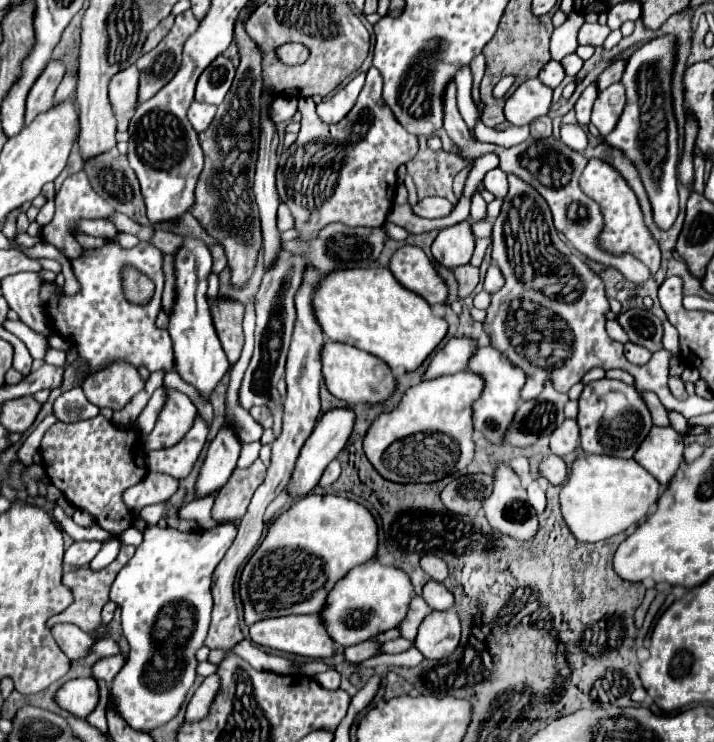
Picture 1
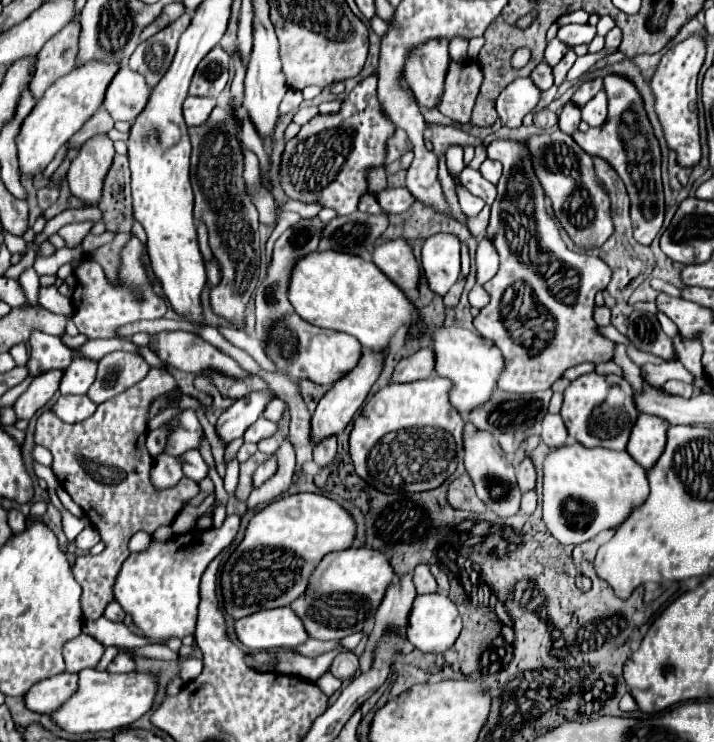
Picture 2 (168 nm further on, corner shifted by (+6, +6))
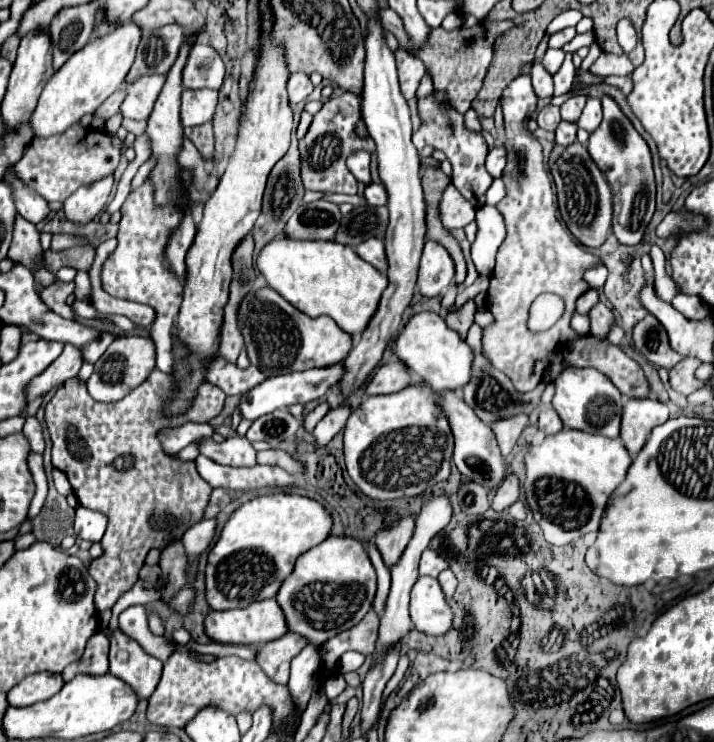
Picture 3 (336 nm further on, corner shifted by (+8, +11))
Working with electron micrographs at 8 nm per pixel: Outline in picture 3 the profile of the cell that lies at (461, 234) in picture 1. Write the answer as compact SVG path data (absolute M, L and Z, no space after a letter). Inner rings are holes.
M427 241L421 257L421 267L419 267L417 291L423 297L441 295L453 281L453 275L455 275L455 267L447 249L443 249L435 241Z

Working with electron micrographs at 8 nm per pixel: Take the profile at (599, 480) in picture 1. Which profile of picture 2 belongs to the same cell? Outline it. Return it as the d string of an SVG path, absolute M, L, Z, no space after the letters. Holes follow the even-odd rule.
M575 442L553 450L545 458L543 520L561 544L583 544L601 530L619 528L647 496L647 472L627 452L585 448Z

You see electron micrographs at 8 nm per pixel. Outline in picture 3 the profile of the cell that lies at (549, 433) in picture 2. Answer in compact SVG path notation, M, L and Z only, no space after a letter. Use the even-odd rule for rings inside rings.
M543 409L541 411L541 415L539 415L539 429L545 435L553 435L553 433L559 433L563 429L563 423L561 423L559 415L555 413L555 409Z

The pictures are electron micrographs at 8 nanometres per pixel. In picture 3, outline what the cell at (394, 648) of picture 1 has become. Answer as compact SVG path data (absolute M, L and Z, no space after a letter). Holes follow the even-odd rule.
M351 651L351 653L345 653L343 657L341 657L341 665L339 665L339 673L347 673L347 671L357 671L361 665L365 663L365 655L361 655L361 653L355 653L355 651Z

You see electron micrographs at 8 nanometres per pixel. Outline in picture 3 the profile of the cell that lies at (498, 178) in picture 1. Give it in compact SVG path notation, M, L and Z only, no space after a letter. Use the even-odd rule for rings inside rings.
M493 147L489 151L489 155L487 155L487 161L485 161L487 171L493 177L501 177L505 165L507 165L507 151L505 151L505 147Z

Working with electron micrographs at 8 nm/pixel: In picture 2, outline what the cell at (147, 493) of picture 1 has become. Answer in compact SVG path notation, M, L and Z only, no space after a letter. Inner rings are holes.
M167 454L155 456L153 468L151 468L151 484L155 488L171 488L181 478L183 478L183 472L181 472L181 464L177 458L167 456Z

